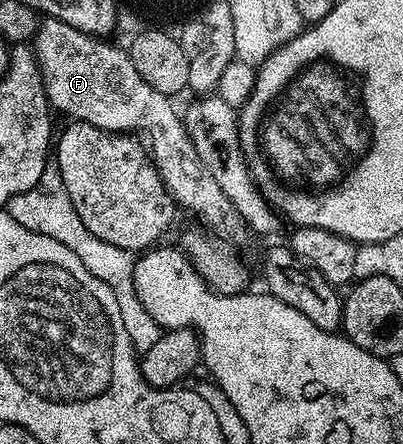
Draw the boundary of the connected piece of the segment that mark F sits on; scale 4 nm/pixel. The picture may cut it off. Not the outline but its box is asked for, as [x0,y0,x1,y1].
[34,19,233,224]

